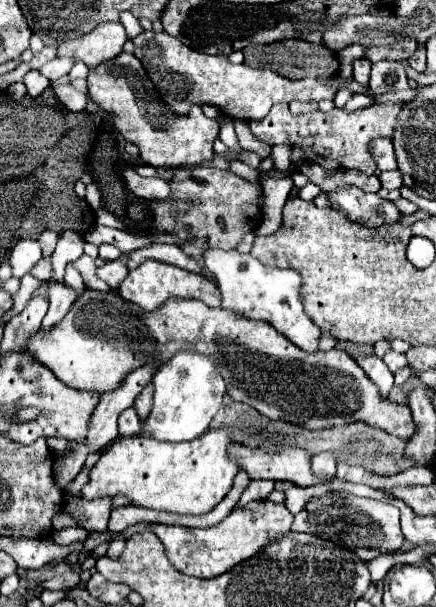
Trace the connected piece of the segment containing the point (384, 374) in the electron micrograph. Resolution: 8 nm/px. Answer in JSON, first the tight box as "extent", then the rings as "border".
{"extent":[357,356,393,398],"border":[[[363,356],[363,358],[357,358],[357,364],[365,370],[365,374],[379,386],[381,390],[381,396],[387,398],[389,396],[389,390],[393,386],[393,374],[391,370],[385,366],[385,362],[377,356]]]}

